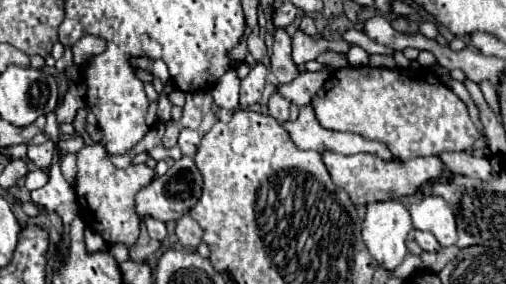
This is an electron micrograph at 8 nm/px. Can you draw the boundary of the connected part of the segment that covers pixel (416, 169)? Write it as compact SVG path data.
M331 150L323 152L323 162L331 174L331 180L343 188L353 204L371 204L371 202L385 202L385 200L397 200L397 198L411 198L411 196L423 196L423 186L431 182L441 182L443 178L451 182L453 172L447 170L447 166L441 162L439 156L427 156L427 158L391 158L391 162L383 162L383 158L375 154L335 154Z

